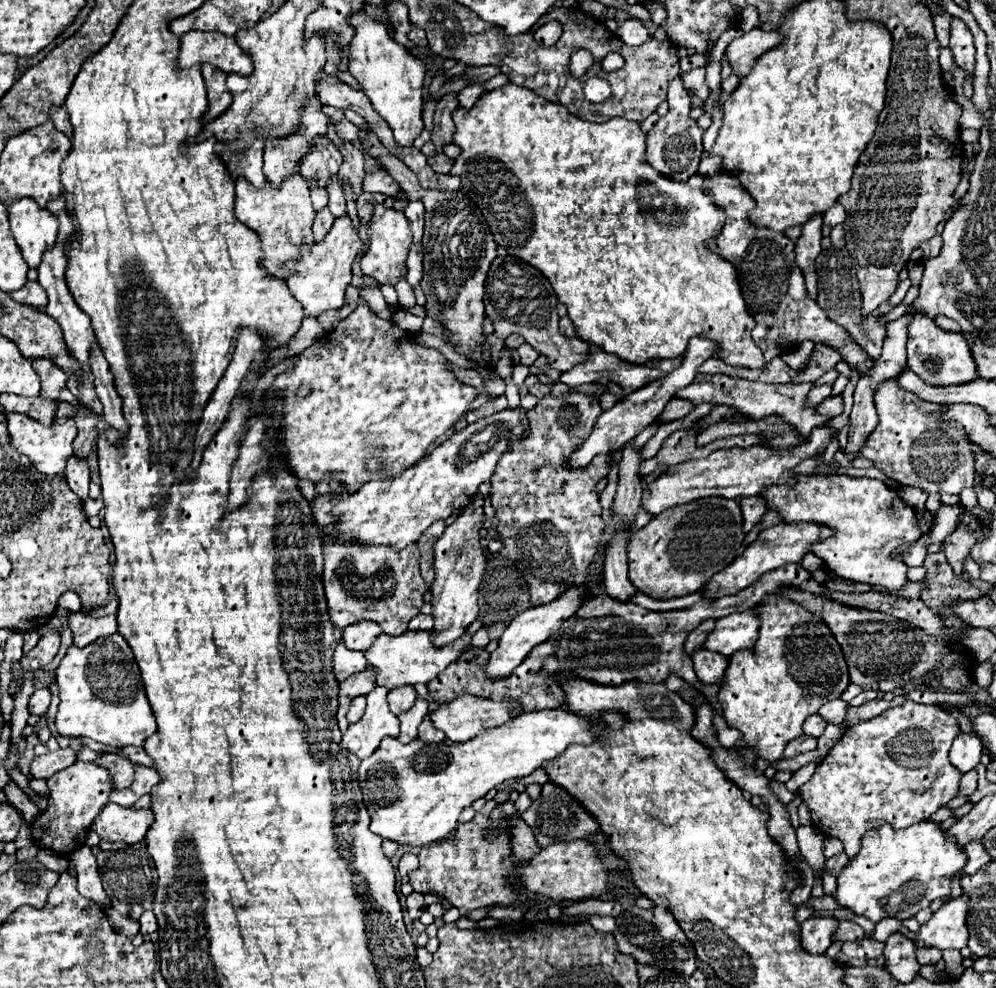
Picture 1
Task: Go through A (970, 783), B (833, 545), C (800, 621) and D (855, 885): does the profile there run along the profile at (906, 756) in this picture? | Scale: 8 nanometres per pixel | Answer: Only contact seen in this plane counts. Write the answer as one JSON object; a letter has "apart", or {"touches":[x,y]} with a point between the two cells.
{"A":{"touches":[959,784]},"B":"apart","C":"apart","D":{"touches":[881,826]}}

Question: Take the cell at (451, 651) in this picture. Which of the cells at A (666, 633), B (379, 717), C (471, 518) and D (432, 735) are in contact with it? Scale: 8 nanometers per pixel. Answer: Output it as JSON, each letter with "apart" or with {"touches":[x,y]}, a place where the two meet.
{"A":{"touches":[448,666]},"B":{"touches":[383,686]},"C":{"touches":[443,645]},"D":"apart"}

